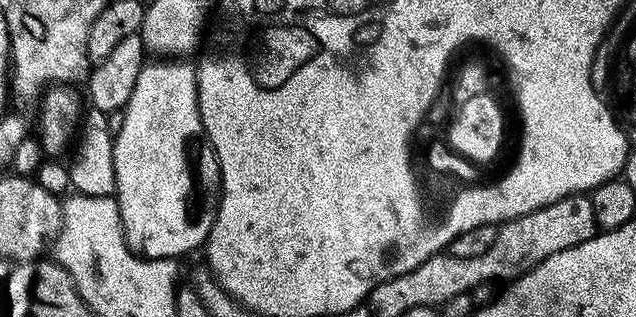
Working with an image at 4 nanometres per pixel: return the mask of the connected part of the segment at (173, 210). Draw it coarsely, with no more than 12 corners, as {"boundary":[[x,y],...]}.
{"boundary":[[146,63],[113,141],[134,252],[209,239],[215,184],[193,180],[196,67]]}

